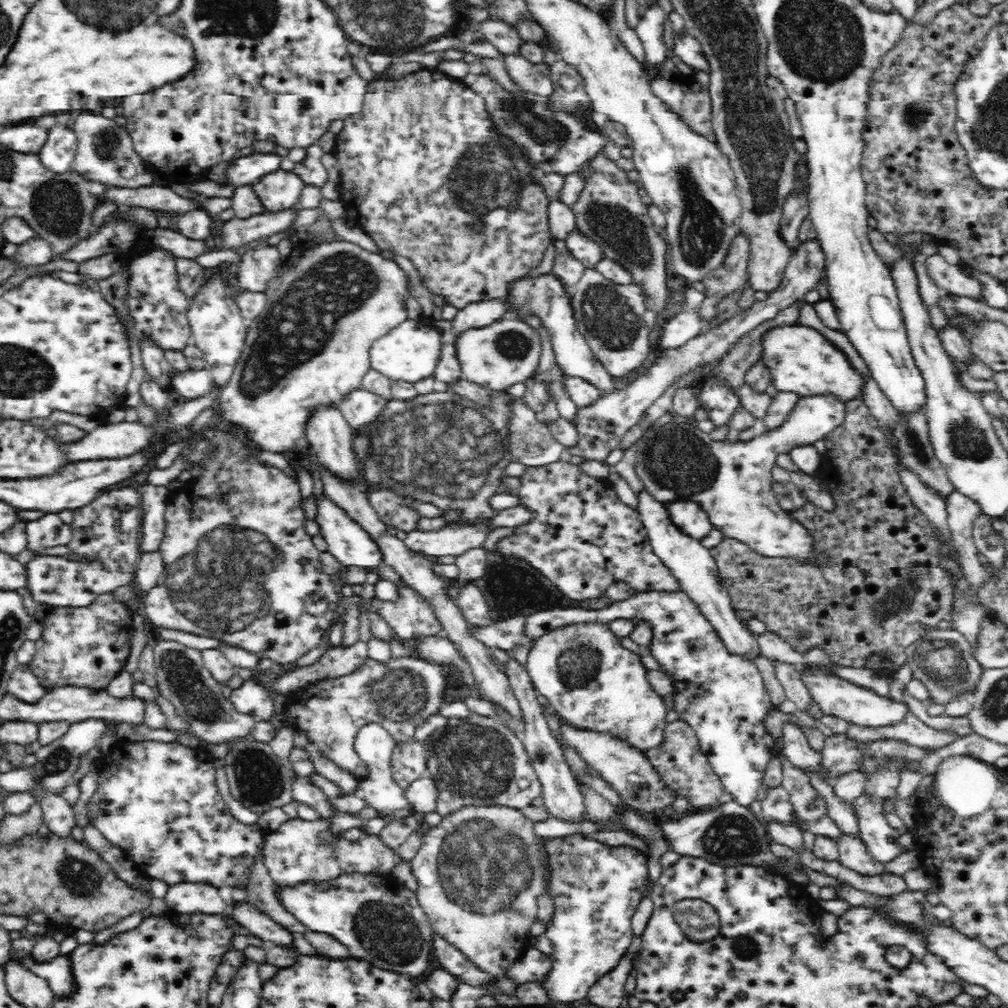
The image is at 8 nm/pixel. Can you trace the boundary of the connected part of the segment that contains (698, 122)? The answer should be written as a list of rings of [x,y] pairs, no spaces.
[[[650,78],[650,86],[655,95],[661,98],[671,111],[678,113],[683,122],[686,122],[691,130],[702,134],[705,138],[714,140],[712,129],[712,117],[708,92],[699,86],[697,93],[676,84],[676,80],[664,80],[663,78]]]

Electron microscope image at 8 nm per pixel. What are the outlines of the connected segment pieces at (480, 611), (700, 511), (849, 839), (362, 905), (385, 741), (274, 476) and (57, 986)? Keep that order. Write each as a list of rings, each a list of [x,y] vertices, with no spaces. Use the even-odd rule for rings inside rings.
[[[468,581],[458,588],[457,606],[466,618],[466,621],[477,627],[489,625],[492,621],[489,616],[489,607],[476,582]]]
[[[672,500],[668,502],[667,510],[674,525],[678,526],[685,534],[699,541],[713,530],[708,512],[694,500]]]
[[[842,833],[837,838],[839,857],[842,866],[866,876],[876,876],[886,873],[886,867],[876,862],[868,852],[864,841],[852,833]]]
[[[350,871],[349,873],[339,874],[336,878],[330,880],[307,880],[290,886],[278,885],[274,888],[274,894],[276,900],[279,902],[279,905],[283,906],[283,908],[286,909],[288,913],[294,916],[294,918],[297,918],[298,922],[302,922],[305,930],[310,929],[314,933],[329,934],[332,938],[338,940],[343,946],[346,946],[349,949],[352,958],[370,962],[371,964],[381,967],[384,970],[392,970],[394,973],[406,974],[415,980],[422,980],[424,978],[424,974],[428,970],[429,966],[429,956],[433,952],[433,930],[429,918],[426,916],[424,909],[418,902],[417,894],[412,891],[412,889],[405,887],[392,876],[376,875],[376,873],[366,874],[360,871]]]
[[[368,721],[361,726],[355,738],[355,752],[367,766],[367,773],[361,779],[360,786],[355,790],[355,795],[363,799],[368,806],[376,810],[376,814],[386,823],[392,820],[392,816],[398,810],[404,810],[410,806],[404,796],[402,787],[396,784],[391,773],[391,756],[394,748],[394,740],[387,730],[382,728],[378,721]]]
[[[221,429],[212,432],[208,439],[216,445],[216,454],[213,458],[202,460],[201,466],[206,468],[204,475],[200,479],[194,479],[191,483],[182,486],[182,500],[178,502],[171,501],[166,513],[164,514],[167,528],[165,536],[159,547],[162,551],[162,558],[166,564],[164,572],[156,579],[155,585],[144,594],[140,605],[146,618],[152,621],[152,624],[160,629],[178,630],[188,634],[196,634],[201,637],[216,637],[222,639],[226,644],[232,645],[248,652],[258,653],[262,658],[269,658],[278,664],[286,664],[297,661],[309,650],[314,650],[321,639],[327,636],[330,626],[348,612],[348,636],[358,638],[359,632],[359,603],[361,599],[355,594],[348,598],[340,598],[340,594],[334,589],[330,580],[330,575],[324,574],[324,568],[320,564],[320,550],[317,550],[313,544],[312,537],[307,534],[304,527],[304,511],[302,510],[302,496],[299,483],[292,480],[286,472],[280,468],[264,467],[264,465],[254,462],[248,462],[245,454],[250,450],[250,446],[242,441],[238,435]],[[302,560],[308,560],[308,564],[303,564]]]
[[[59,955],[46,963],[36,963],[32,958],[19,959],[27,970],[32,970],[37,976],[48,982],[52,993],[58,999],[68,1000],[78,991],[74,979],[72,962],[67,955]]]

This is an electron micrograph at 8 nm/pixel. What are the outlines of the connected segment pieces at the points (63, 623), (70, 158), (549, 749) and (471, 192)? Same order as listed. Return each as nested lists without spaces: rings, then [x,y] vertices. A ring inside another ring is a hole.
[[[114,591],[97,595],[96,600],[86,608],[52,607],[41,620],[41,635],[35,640],[36,652],[29,665],[46,689],[66,685],[104,689],[108,681],[123,669],[130,652],[130,632],[134,630],[132,610],[114,596]]]
[[[54,124],[38,152],[40,161],[56,173],[63,173],[74,164],[77,158],[77,136],[72,129],[64,124]]]
[[[513,657],[508,662],[508,666],[505,667],[505,674],[509,678],[510,686],[521,708],[521,714],[525,722],[525,730],[521,735],[521,743],[525,746],[530,762],[541,782],[543,805],[546,806],[550,817],[558,818],[562,822],[568,822],[568,824],[584,822],[584,811],[587,811],[587,808],[582,791],[580,791],[575,775],[571,772],[568,763],[565,761],[560,743],[550,733],[550,729],[548,729],[546,716],[544,716],[542,709],[540,709],[540,704],[536,699],[537,693],[531,678],[528,676],[526,667]]]
[[[428,65],[427,69],[421,69],[418,72],[410,72],[400,80],[375,78],[373,81],[368,81],[361,110],[356,114],[349,114],[344,120],[344,128],[337,136],[333,153],[340,167],[340,199],[344,203],[346,213],[348,213],[348,220],[362,228],[376,242],[376,246],[382,250],[388,250],[393,255],[403,256],[413,262],[421,285],[431,294],[444,296],[446,303],[458,309],[472,301],[478,302],[508,296],[514,282],[528,276],[529,271],[540,264],[544,252],[552,244],[554,238],[547,215],[550,199],[544,193],[542,185],[530,177],[530,172],[534,168],[531,168],[512,141],[494,131],[494,125],[488,116],[484,98],[476,94],[462,80],[450,77],[438,70],[435,65]],[[472,216],[484,216],[484,221],[488,225],[484,234],[473,234],[469,230],[468,222]]]

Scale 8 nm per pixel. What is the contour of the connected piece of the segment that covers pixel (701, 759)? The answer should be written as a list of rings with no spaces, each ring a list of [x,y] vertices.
[[[683,720],[665,724],[662,740],[656,748],[650,748],[644,754],[650,764],[657,770],[662,782],[678,796],[686,798],[690,806],[702,811],[714,809],[733,800],[726,791],[718,773],[714,771],[708,758],[702,753],[695,730]]]

